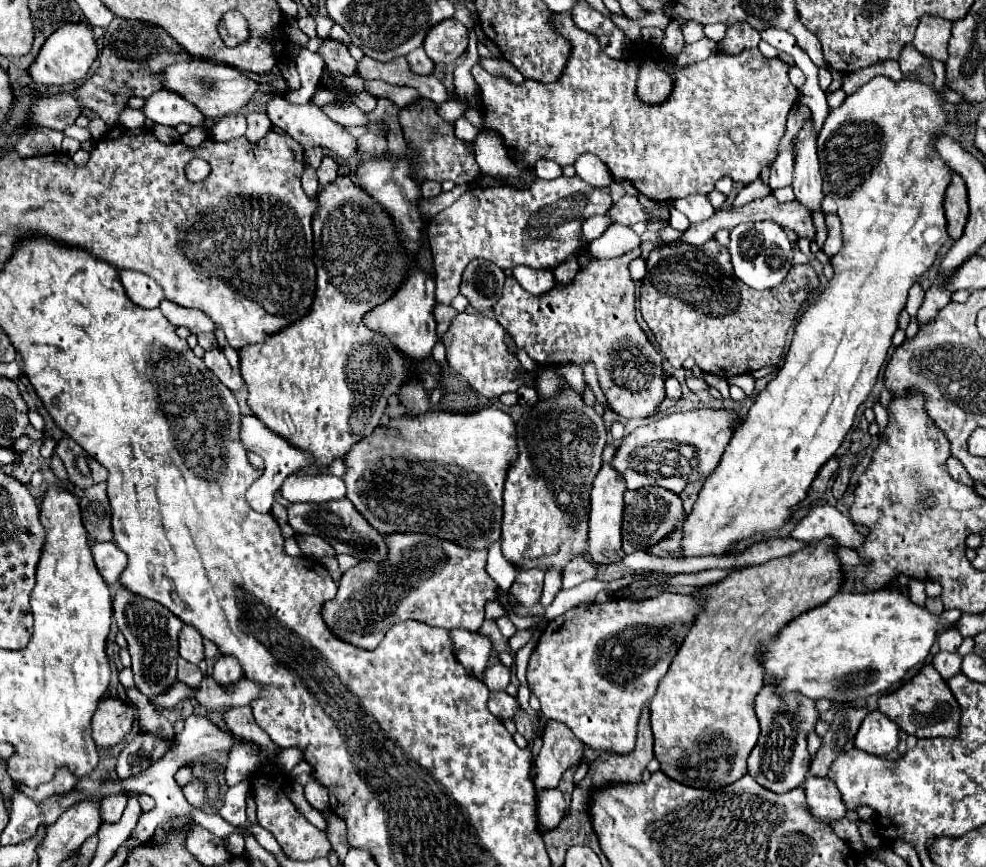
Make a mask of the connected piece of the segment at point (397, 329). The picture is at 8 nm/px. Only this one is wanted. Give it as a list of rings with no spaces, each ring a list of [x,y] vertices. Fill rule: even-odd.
[[[414,264],[412,274],[404,282],[404,286],[388,302],[384,302],[382,306],[376,306],[370,314],[366,314],[364,322],[374,332],[386,334],[392,340],[392,344],[402,354],[406,354],[410,360],[420,362],[420,360],[424,360],[424,358],[428,358],[432,354],[432,348],[438,342],[436,320],[434,320],[434,304],[436,304],[434,290],[436,290],[434,278],[428,276],[428,280],[426,280],[426,274],[420,270],[418,264]],[[426,284],[428,284],[428,290],[426,290]]]

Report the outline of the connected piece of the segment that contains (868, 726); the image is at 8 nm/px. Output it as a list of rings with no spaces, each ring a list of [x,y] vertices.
[[[872,712],[864,718],[856,734],[856,748],[868,754],[884,756],[896,750],[900,742],[898,734],[900,734],[900,728],[896,726],[896,722],[892,722],[888,716],[882,716],[880,712]]]

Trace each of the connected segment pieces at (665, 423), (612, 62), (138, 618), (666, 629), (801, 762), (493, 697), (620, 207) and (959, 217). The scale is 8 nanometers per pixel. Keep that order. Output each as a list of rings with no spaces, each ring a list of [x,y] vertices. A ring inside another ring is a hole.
[[[688,410],[668,414],[624,436],[614,454],[612,468],[624,476],[628,490],[662,486],[674,494],[680,494],[688,482],[714,472],[732,438],[730,424],[734,420],[740,418],[730,410]]]
[[[552,14],[552,24],[554,24],[554,28],[556,28],[566,40],[570,40],[570,44],[572,44],[572,52],[570,52],[570,58],[568,58],[568,62],[566,62],[566,66],[564,66],[564,70],[562,70],[562,76],[560,76],[554,84],[542,84],[542,82],[536,82],[536,80],[524,80],[522,84],[514,84],[514,82],[510,82],[508,78],[506,78],[506,80],[500,80],[500,78],[504,78],[504,76],[492,76],[492,74],[486,72],[482,66],[474,66],[474,68],[472,68],[472,76],[474,76],[474,80],[476,80],[478,88],[480,88],[480,94],[482,94],[484,128],[486,128],[486,130],[494,130],[494,132],[498,132],[498,134],[502,136],[502,140],[504,140],[504,144],[506,144],[506,150],[514,152],[512,160],[514,160],[514,164],[520,168],[520,172],[526,172],[528,168],[534,168],[534,164],[536,164],[538,160],[542,160],[542,158],[554,160],[554,162],[558,162],[560,166],[568,166],[568,164],[574,164],[578,156],[590,152],[590,154],[596,154],[596,156],[608,166],[608,170],[610,170],[614,182],[626,180],[626,182],[630,182],[640,194],[644,194],[644,196],[648,196],[648,198],[672,202],[672,200],[678,200],[678,198],[686,198],[688,194],[710,194],[710,192],[714,190],[716,180],[720,180],[722,176],[730,176],[734,182],[748,184],[748,182],[752,182],[752,180],[758,178],[758,174],[760,174],[760,170],[762,170],[764,166],[770,166],[770,164],[774,162],[774,158],[776,158],[776,146],[778,146],[780,138],[784,136],[784,132],[786,132],[786,116],[788,116],[790,108],[794,106],[794,102],[798,100],[798,90],[792,86],[792,82],[790,82],[790,78],[788,78],[790,66],[788,66],[784,60],[770,60],[770,58],[762,56],[758,48],[750,48],[750,50],[744,50],[742,54],[736,54],[736,56],[724,56],[724,54],[718,54],[718,52],[716,52],[716,54],[708,56],[706,60],[692,62],[692,64],[688,64],[688,66],[684,66],[684,68],[680,68],[680,70],[670,70],[670,68],[664,64],[664,62],[666,62],[666,56],[660,52],[660,48],[658,48],[656,44],[642,42],[642,44],[638,44],[638,48],[636,48],[636,44],[634,44],[632,50],[630,50],[630,54],[628,54],[626,58],[616,60],[616,58],[610,58],[610,56],[602,50],[598,38],[596,38],[594,34],[590,34],[590,32],[578,28],[578,26],[572,22],[572,16],[570,16],[570,14]],[[644,60],[652,60],[660,70],[668,72],[670,78],[674,80],[674,88],[672,88],[670,96],[666,98],[666,102],[660,102],[660,104],[656,104],[656,106],[642,104],[642,100],[640,100],[638,94],[636,94],[638,70],[640,70],[640,66],[642,66]]]
[[[122,586],[114,592],[114,618],[128,642],[128,652],[132,656],[132,672],[136,688],[152,700],[154,696],[164,694],[176,682],[176,658],[178,658],[178,634],[184,626],[162,604],[142,598]]]
[[[664,592],[646,600],[618,598],[604,604],[578,604],[566,614],[554,618],[540,634],[526,672],[530,692],[540,700],[540,712],[546,718],[568,724],[574,736],[578,736],[588,748],[628,754],[636,746],[636,728],[642,706],[656,694],[658,682],[668,672],[698,608],[700,604],[692,596]]]
[[[764,684],[756,696],[756,714],[760,720],[760,738],[748,758],[748,774],[770,792],[784,794],[798,788],[810,766],[810,754],[806,750],[806,734],[814,730],[818,720],[816,704],[802,694],[786,694],[784,698],[774,694],[772,684]]]
[[[490,692],[490,698],[488,698],[488,710],[500,718],[500,720],[506,720],[506,718],[512,718],[514,712],[518,710],[516,706],[516,700],[512,696],[508,696],[506,692]]]
[[[625,195],[608,212],[614,224],[622,224],[622,226],[632,226],[636,222],[654,222],[654,220],[668,220],[669,210],[662,207],[661,210],[652,210],[647,212],[644,210],[636,196]]]
[[[952,174],[948,190],[944,194],[944,212],[946,212],[946,230],[950,238],[958,240],[962,236],[964,224],[968,220],[968,192],[964,180],[958,174]]]

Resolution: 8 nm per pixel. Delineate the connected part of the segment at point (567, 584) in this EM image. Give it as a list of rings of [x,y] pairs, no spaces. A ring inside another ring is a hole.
[[[574,556],[562,570],[564,574],[564,582],[562,582],[562,588],[572,588],[572,586],[578,586],[580,582],[584,580],[590,580],[596,576],[596,568],[594,568],[594,562],[582,558],[582,556]]]

